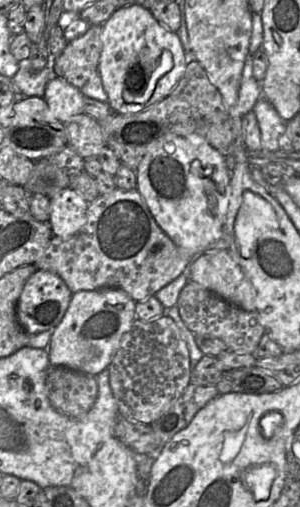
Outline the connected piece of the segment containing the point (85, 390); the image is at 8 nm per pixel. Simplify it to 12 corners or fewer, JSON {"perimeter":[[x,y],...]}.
{"perimeter":[[49,367],[53,408],[84,418],[98,394],[95,376]]}

